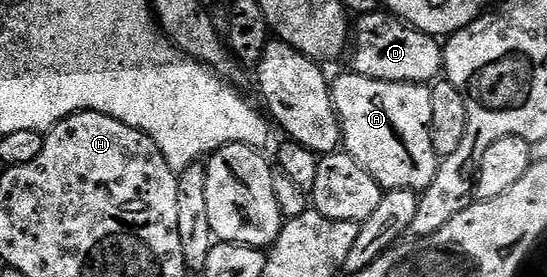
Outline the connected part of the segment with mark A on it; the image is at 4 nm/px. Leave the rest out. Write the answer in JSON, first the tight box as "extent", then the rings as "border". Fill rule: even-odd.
{"extent":[331,71,439,191],"border":[[[346,71],[342,77],[331,81],[335,111],[341,120],[341,139],[344,152],[362,165],[381,184],[382,190],[412,189],[424,191],[435,179],[439,158],[431,147],[431,88],[429,85],[391,83],[379,79],[367,79],[363,75]]]}

